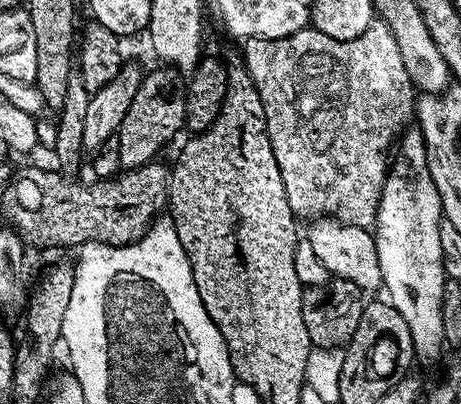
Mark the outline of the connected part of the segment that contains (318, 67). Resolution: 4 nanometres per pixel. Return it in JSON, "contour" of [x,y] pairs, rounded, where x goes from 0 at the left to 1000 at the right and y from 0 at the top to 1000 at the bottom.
{"contour":[[[813,47],[809,59],[781,84],[781,94],[731,99],[711,94],[711,84],[694,84],[677,64],[649,74],[642,84],[625,84],[616,94],[547,94],[531,101],[534,141],[529,156],[555,223],[564,233],[564,252],[573,252],[573,282],[581,312],[581,342],[590,351],[590,371],[599,381],[599,411],[607,411],[607,441],[616,441],[616,470],[625,480],[625,510],[633,510],[640,537],[672,535],[733,545],[755,559],[809,567],[820,542],[820,502],[829,488],[829,463],[837,448],[842,408],[850,396],[850,369],[872,329],[883,324],[902,277],[902,220],[876,163],[876,144],[868,144],[868,114],[859,114],[859,94],[835,50]]]}

